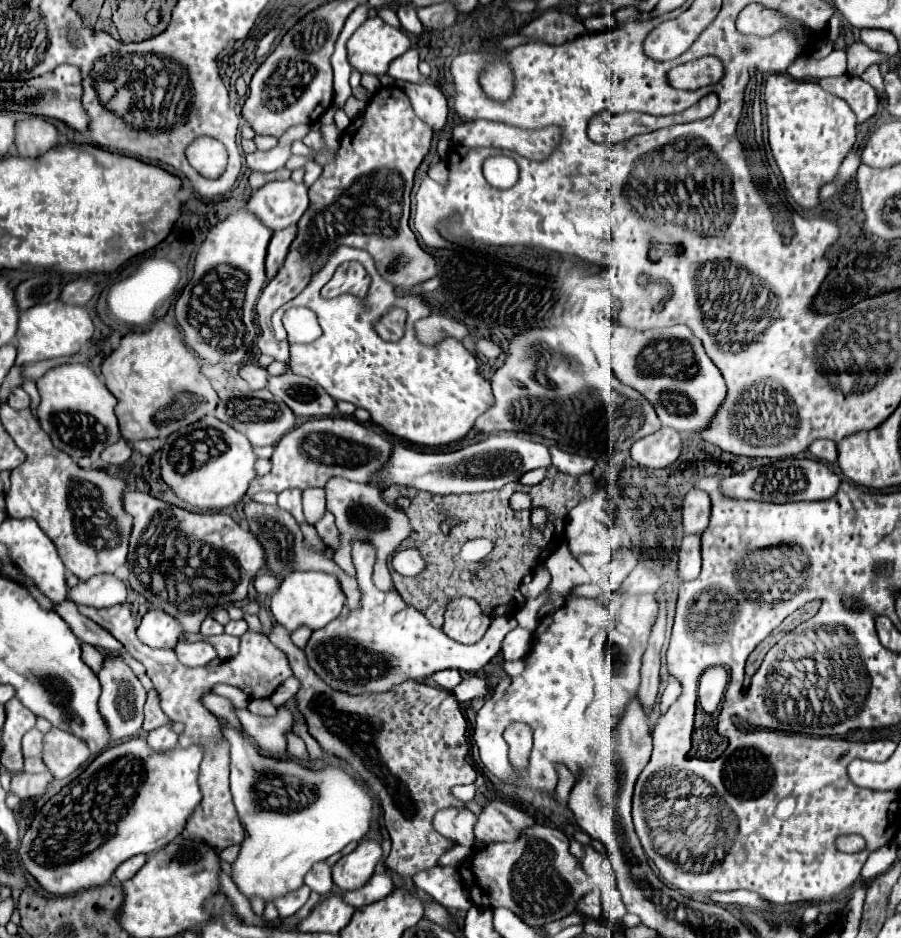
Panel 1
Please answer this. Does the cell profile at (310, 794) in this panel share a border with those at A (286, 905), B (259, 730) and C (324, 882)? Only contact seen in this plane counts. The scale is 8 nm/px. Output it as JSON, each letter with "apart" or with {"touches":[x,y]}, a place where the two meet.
{"A":{"touches":[287,892]},"B":{"touches":[259,746]},"C":{"touches":[310,868]}}

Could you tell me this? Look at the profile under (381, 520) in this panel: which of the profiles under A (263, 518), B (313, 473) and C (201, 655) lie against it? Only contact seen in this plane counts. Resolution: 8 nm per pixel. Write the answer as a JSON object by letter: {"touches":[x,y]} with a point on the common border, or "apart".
{"A":{"touches":[342,568]},"B":{"touches":[348,479]},"C":"apart"}

